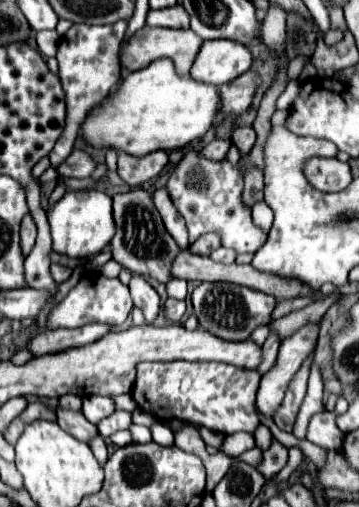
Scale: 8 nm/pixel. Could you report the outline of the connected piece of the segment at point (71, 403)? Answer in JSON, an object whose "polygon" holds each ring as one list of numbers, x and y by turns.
{"polygon":[[68,394,68,396,62,396,60,400,58,400,58,408,66,408,66,410,82,410,82,398,78,398,78,396,72,396,72,394]]}

